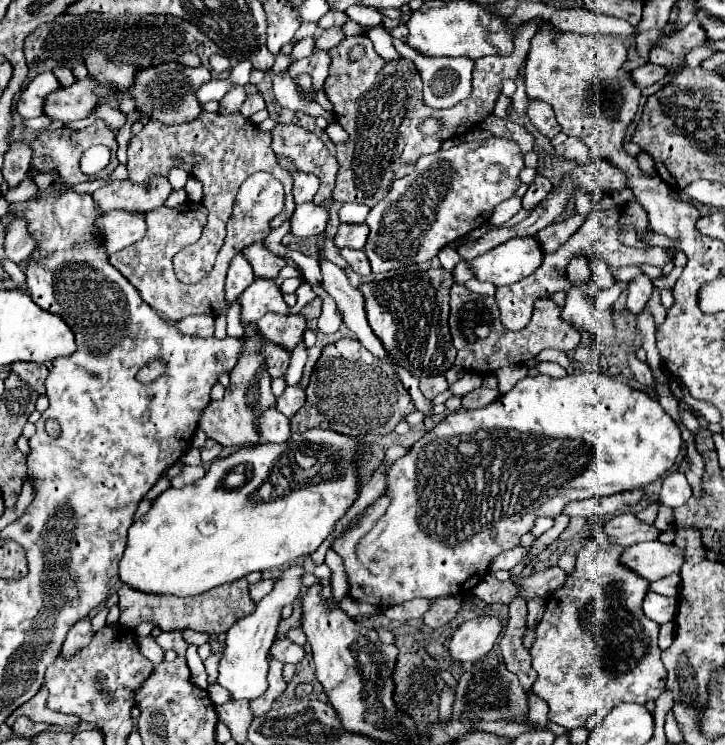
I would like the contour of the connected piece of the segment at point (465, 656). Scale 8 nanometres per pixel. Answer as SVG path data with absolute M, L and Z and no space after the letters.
M479 616L463 622L449 642L451 658L459 664L485 658L495 646L501 630L501 620L495 616Z

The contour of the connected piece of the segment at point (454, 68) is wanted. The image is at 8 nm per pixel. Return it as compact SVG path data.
M393 38L392 42L399 54L403 58L411 60L415 64L415 68L419 70L419 74L423 78L423 102L425 102L425 106L429 106L433 110L451 108L471 94L471 70L475 64L473 60L469 60L469 58L427 58L427 56L417 54L415 50L411 50L407 44L399 39Z

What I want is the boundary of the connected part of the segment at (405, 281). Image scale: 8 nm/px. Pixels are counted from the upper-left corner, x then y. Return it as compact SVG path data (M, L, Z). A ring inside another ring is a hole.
M437 268L425 272L405 272L389 280L361 286L371 330L381 340L393 362L409 370L415 378L443 374L455 362L455 348L447 326L451 284L451 272Z

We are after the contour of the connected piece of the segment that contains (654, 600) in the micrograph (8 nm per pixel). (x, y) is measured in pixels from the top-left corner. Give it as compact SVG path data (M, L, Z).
M649 590L643 600L643 612L649 620L653 620L657 624L671 622L677 614L677 598L667 598L667 596L661 596L661 594Z

